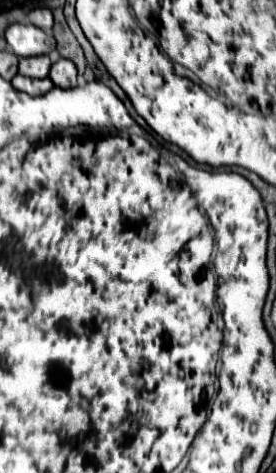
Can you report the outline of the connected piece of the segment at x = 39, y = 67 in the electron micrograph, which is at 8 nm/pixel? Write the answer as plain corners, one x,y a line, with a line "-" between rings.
39,55
39,57
23,57
19,59
19,73
25,77
35,77
35,79
43,79
49,75
49,67
51,61
47,55

